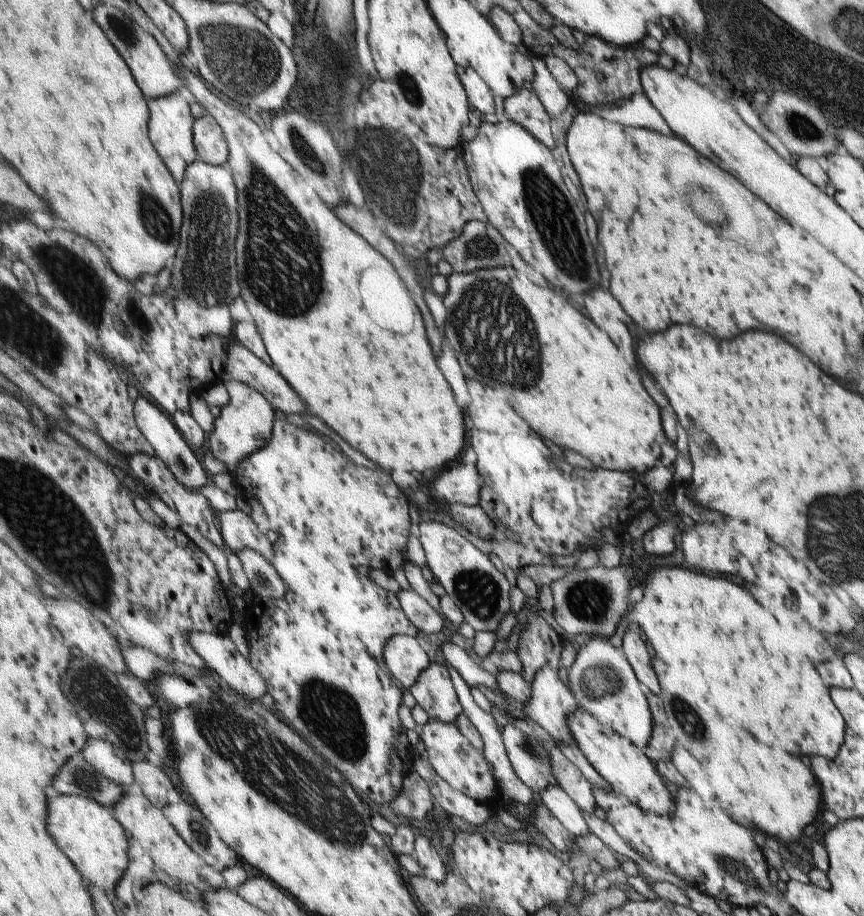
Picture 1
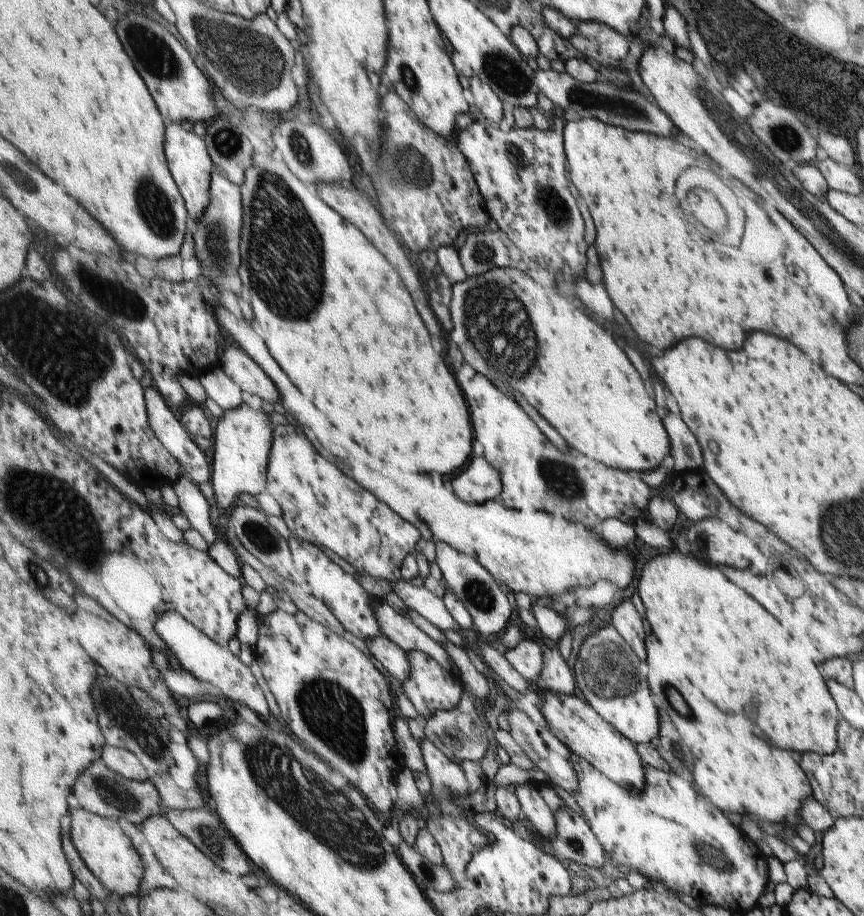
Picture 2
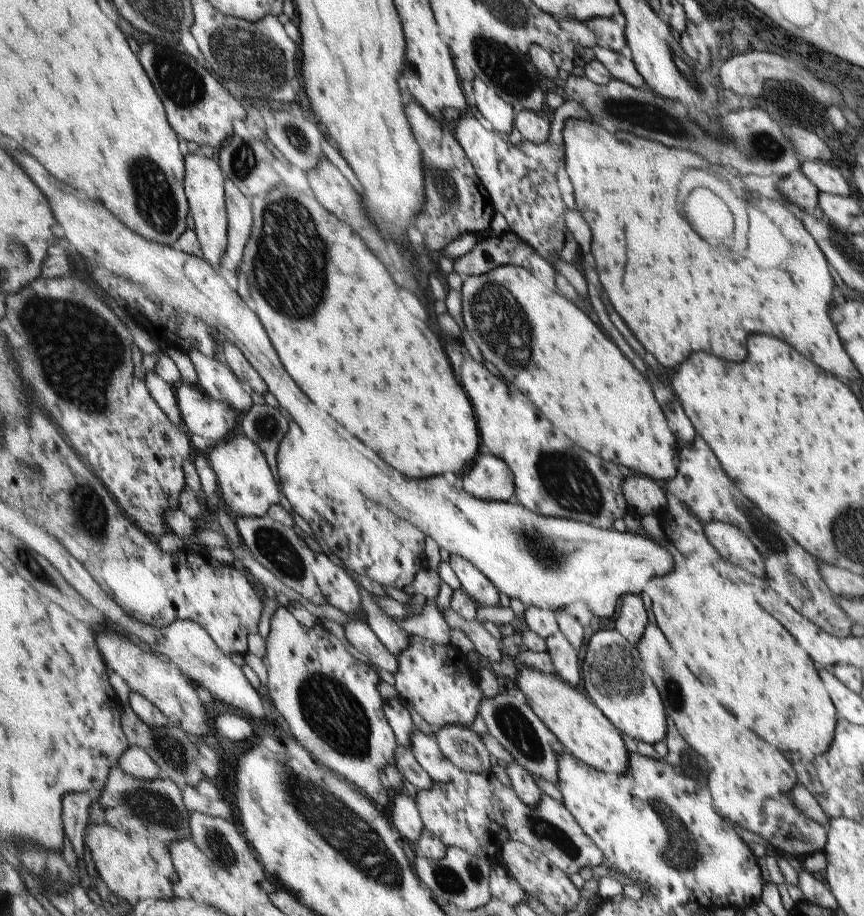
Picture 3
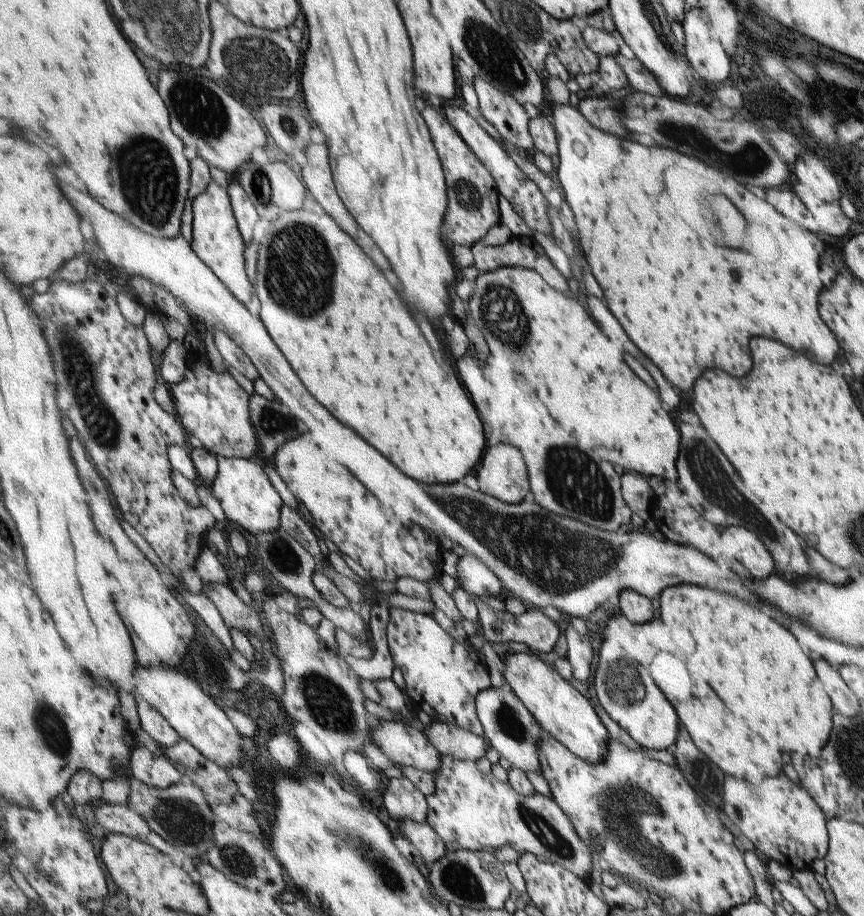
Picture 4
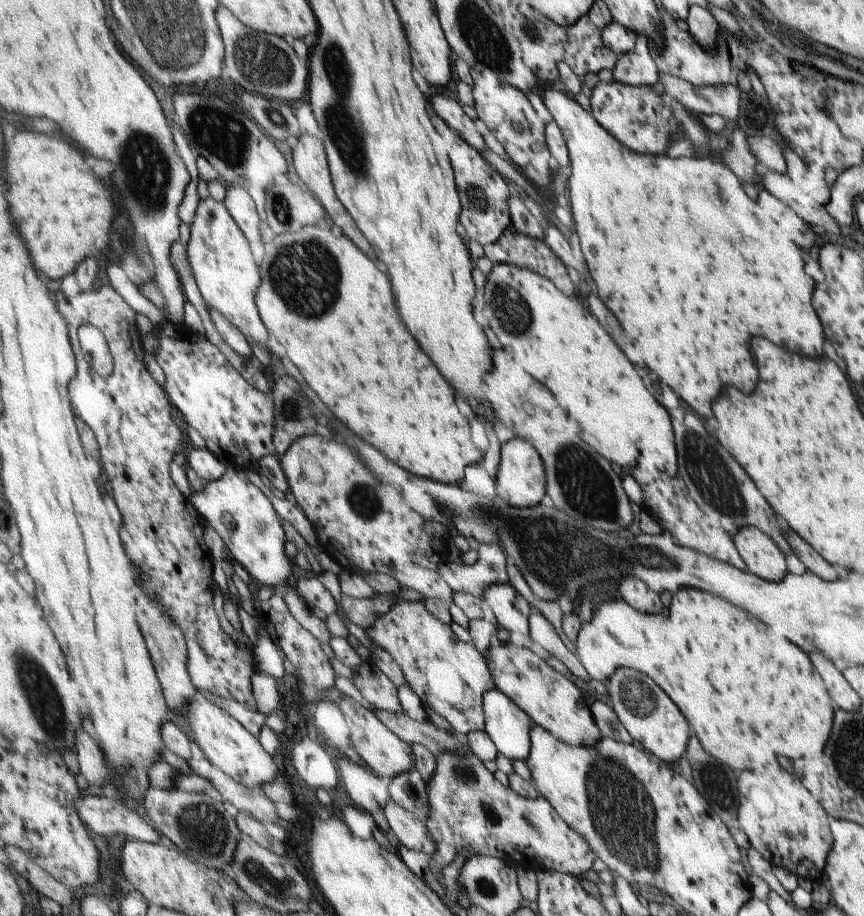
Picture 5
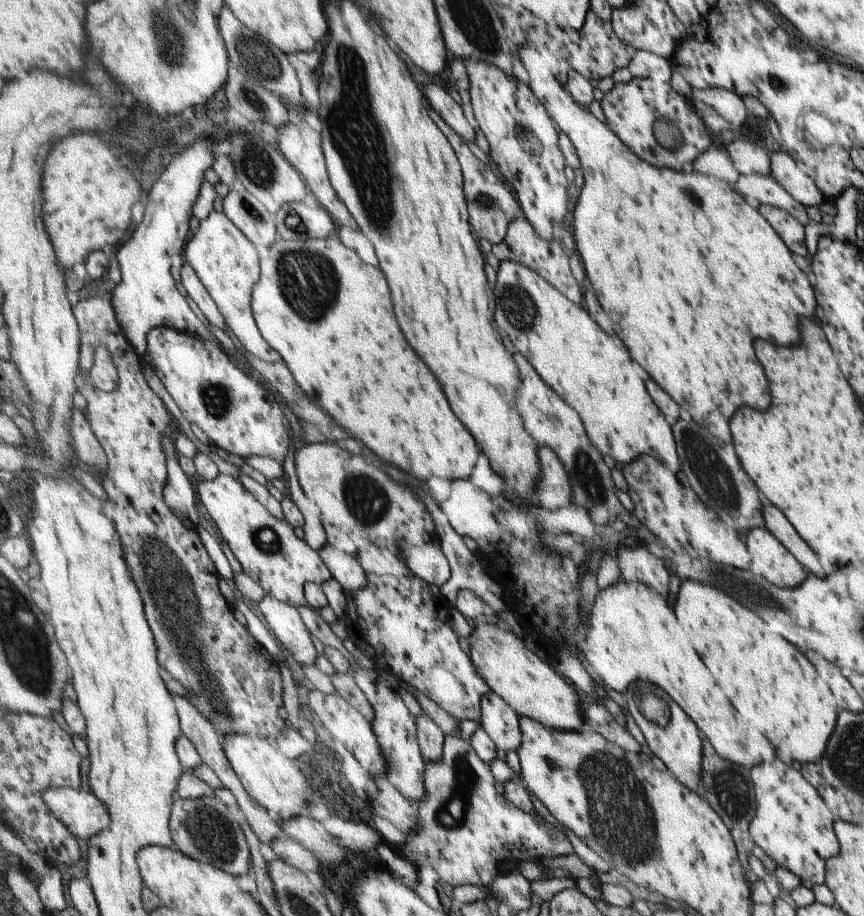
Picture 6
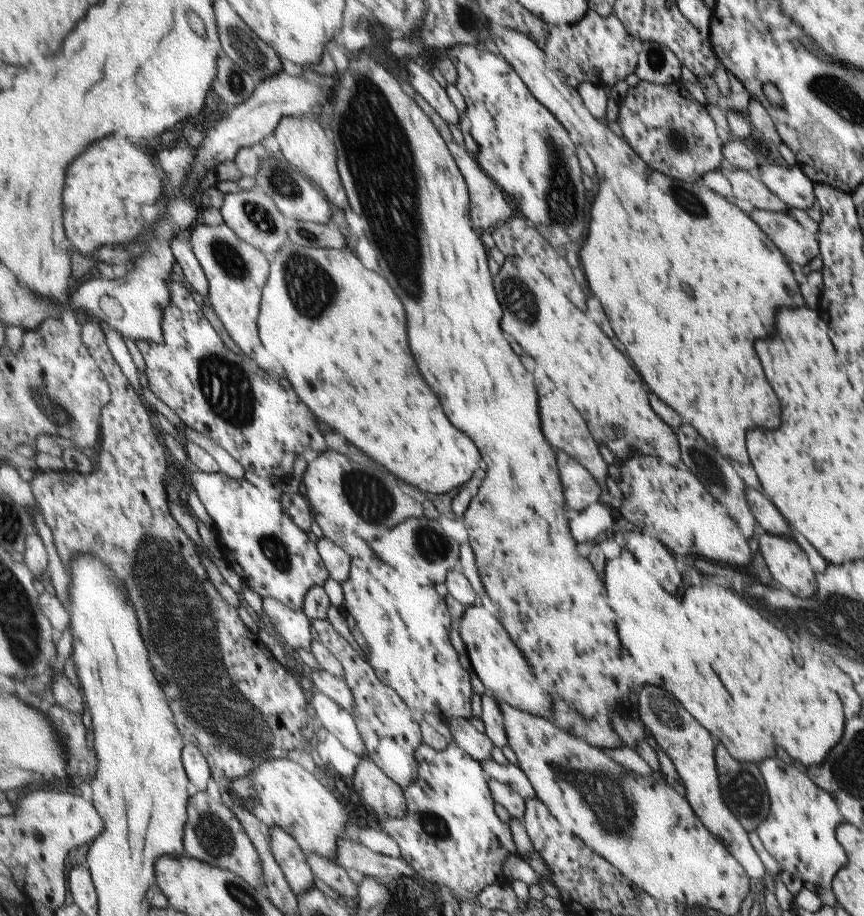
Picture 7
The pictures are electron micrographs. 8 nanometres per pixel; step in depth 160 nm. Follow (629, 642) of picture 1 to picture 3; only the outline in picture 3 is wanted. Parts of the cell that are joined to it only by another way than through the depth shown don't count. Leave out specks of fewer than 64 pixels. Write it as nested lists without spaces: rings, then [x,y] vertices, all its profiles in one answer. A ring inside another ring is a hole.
[[[624,594],[621,598],[621,606],[615,615],[615,629],[624,635],[633,645],[641,638],[643,626],[647,622],[645,608],[641,604],[639,595]]]

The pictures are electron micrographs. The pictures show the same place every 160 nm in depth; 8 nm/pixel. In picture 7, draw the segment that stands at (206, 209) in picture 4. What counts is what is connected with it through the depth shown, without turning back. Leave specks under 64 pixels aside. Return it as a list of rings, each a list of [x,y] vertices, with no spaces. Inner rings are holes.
[[[198,221],[192,228],[190,241],[192,242],[193,252],[197,255],[201,266],[204,267],[209,281],[210,289],[207,298],[231,338],[236,340],[237,346],[244,352],[245,356],[255,361],[260,369],[263,369],[272,377],[285,378],[285,372],[281,370],[281,364],[279,364],[277,357],[274,357],[269,352],[260,337],[258,320],[262,309],[264,288],[269,280],[269,270],[271,270],[269,260],[267,260],[264,251],[260,251],[251,243],[243,240],[227,223],[223,223],[221,226],[209,226]]]

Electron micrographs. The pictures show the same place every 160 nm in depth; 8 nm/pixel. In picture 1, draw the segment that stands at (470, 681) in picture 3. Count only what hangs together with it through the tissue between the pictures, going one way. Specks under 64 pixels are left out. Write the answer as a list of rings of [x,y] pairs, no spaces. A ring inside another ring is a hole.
[[[431,662],[409,690],[414,700],[428,714],[429,720],[454,723],[464,712],[447,665]]]

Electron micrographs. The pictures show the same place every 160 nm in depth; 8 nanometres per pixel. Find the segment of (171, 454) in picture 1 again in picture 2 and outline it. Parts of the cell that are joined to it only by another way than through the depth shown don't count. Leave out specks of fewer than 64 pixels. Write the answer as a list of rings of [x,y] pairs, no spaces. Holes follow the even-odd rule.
[[[154,385],[145,389],[150,423],[162,443],[179,459],[183,471],[198,484],[210,484],[212,468],[209,468],[203,447],[195,442],[189,431],[173,414],[173,407]]]

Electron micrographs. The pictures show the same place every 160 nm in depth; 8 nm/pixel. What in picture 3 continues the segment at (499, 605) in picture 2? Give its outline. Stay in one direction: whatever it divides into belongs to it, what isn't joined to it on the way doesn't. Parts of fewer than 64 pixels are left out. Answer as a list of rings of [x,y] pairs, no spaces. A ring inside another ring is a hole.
[[[450,555],[449,562],[462,580],[464,590],[476,600],[477,606],[499,606],[499,589],[480,567],[459,555]]]

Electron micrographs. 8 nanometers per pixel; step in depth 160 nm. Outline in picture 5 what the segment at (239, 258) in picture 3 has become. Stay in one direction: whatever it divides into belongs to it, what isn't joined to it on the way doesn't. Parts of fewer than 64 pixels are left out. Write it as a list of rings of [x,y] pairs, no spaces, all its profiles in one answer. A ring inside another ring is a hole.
[[[229,184],[224,203],[249,242],[253,242],[253,246],[261,244],[261,216],[252,194],[244,186]]]

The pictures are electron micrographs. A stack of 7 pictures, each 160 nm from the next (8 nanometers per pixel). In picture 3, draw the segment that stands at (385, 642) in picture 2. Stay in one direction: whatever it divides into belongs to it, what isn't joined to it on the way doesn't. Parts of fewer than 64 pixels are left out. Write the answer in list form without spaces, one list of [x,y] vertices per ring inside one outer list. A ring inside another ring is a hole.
[[[349,621],[343,626],[346,641],[365,655],[371,663],[379,665],[396,675],[400,664],[398,657],[392,655],[388,648],[379,640],[375,631],[365,621]]]

